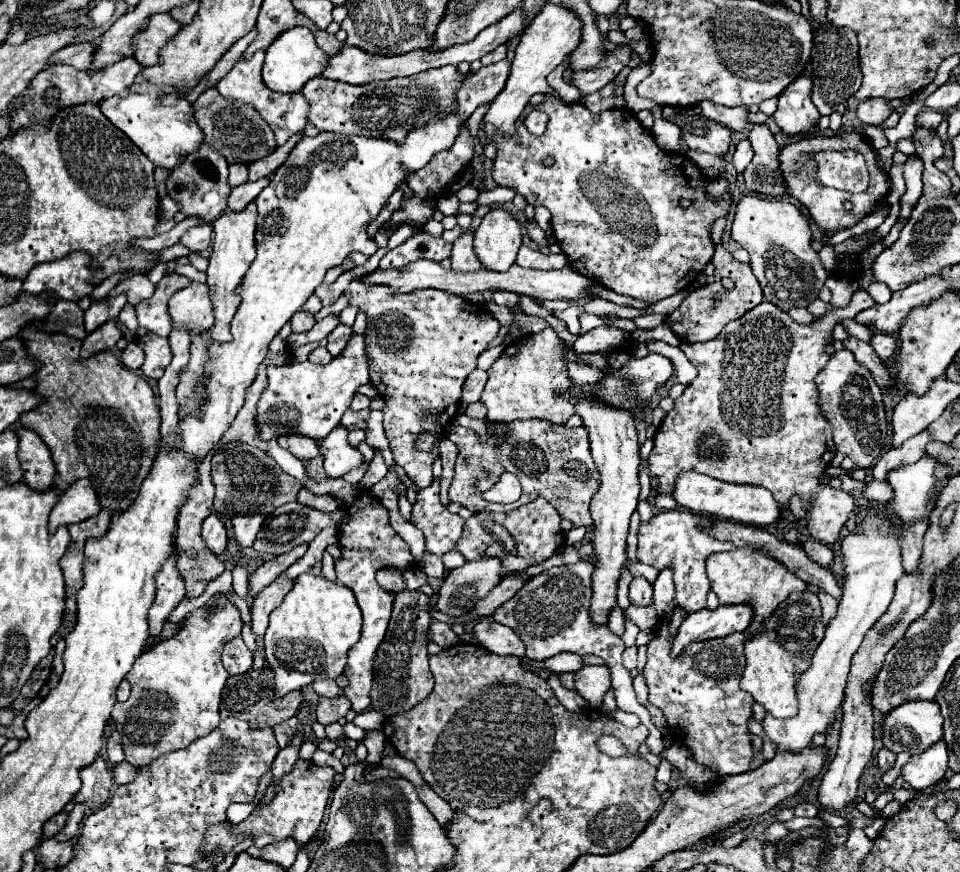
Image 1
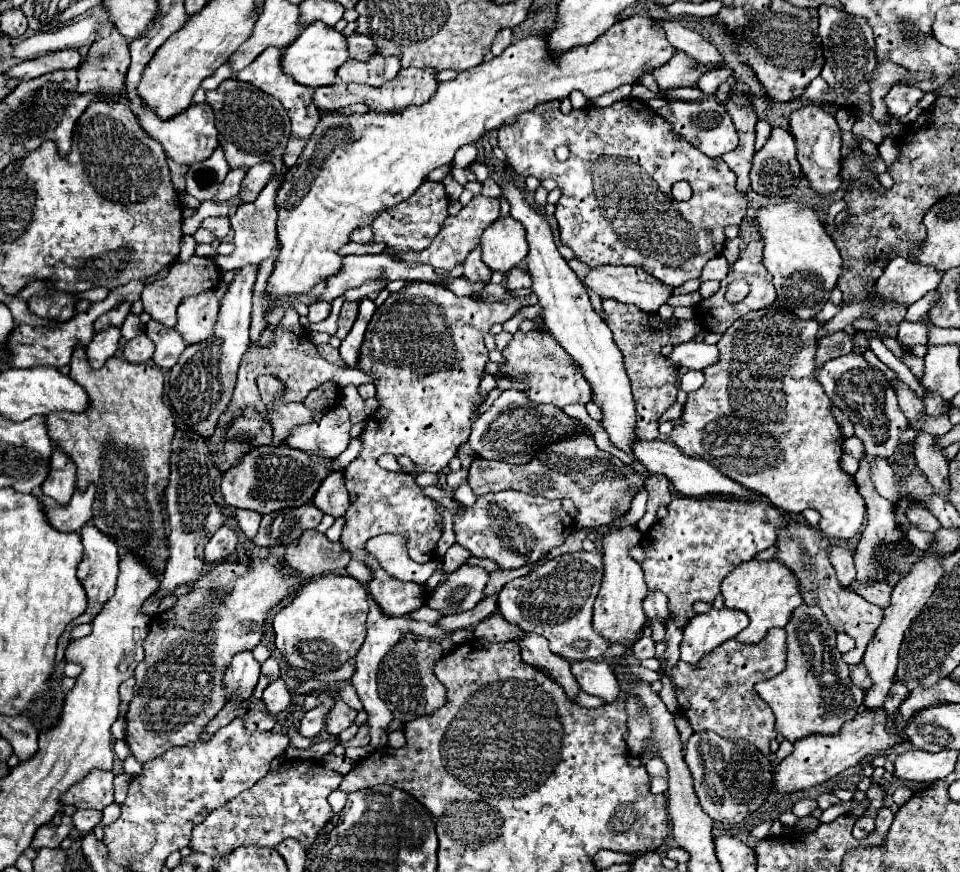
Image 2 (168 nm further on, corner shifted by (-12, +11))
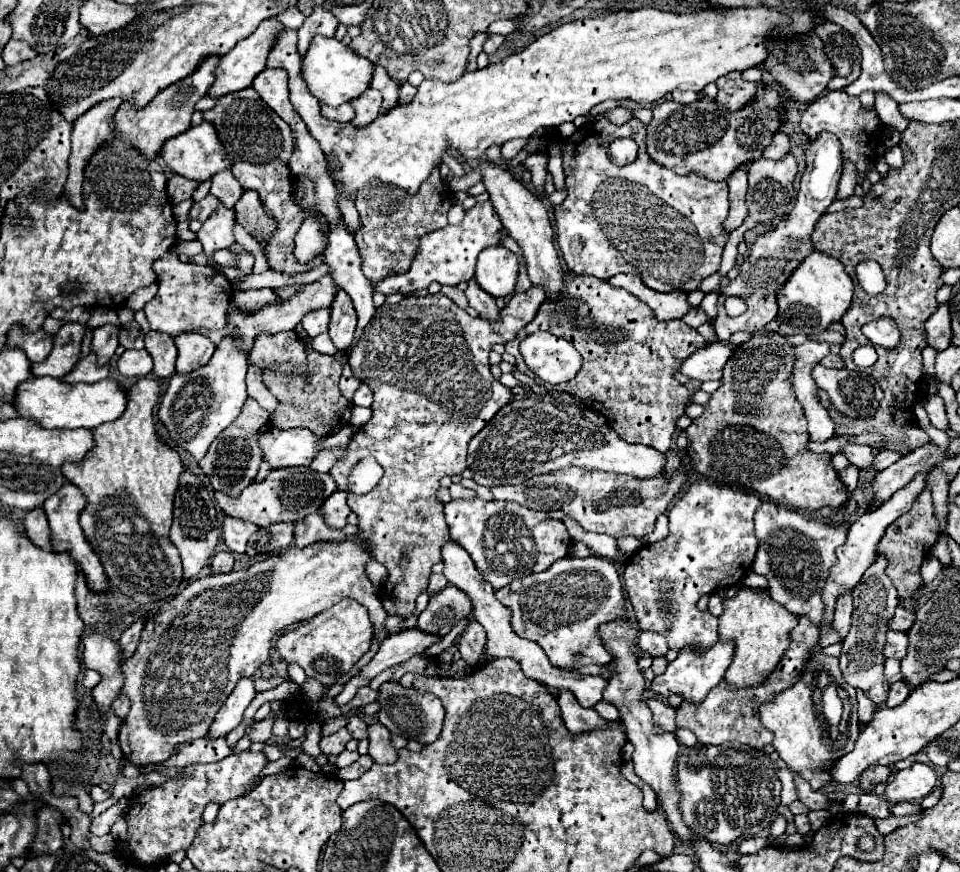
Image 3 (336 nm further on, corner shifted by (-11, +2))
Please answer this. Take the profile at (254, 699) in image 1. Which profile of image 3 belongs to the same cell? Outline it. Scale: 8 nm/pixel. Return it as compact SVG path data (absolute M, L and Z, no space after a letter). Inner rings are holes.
M200 737L200 741L192 741L188 745L178 745L176 753L172 755L172 761L164 763L164 767L184 767L188 763L212 763L222 761L230 753L234 753L236 747L228 745L226 737L208 739Z

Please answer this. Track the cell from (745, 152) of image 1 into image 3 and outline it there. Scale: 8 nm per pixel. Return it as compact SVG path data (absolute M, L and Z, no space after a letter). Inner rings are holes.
M778 131L778 133L774 133L770 145L764 149L762 155L764 155L766 159L778 159L778 157L784 157L784 155L788 153L788 149L790 149L790 139L788 139L788 135L784 135L782 131Z

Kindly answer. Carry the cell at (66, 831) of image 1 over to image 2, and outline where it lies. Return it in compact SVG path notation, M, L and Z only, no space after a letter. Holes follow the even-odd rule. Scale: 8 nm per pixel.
M77 810L73 814L73 824L81 834L85 834L85 832L91 832L101 822L101 818L103 814L97 810Z

